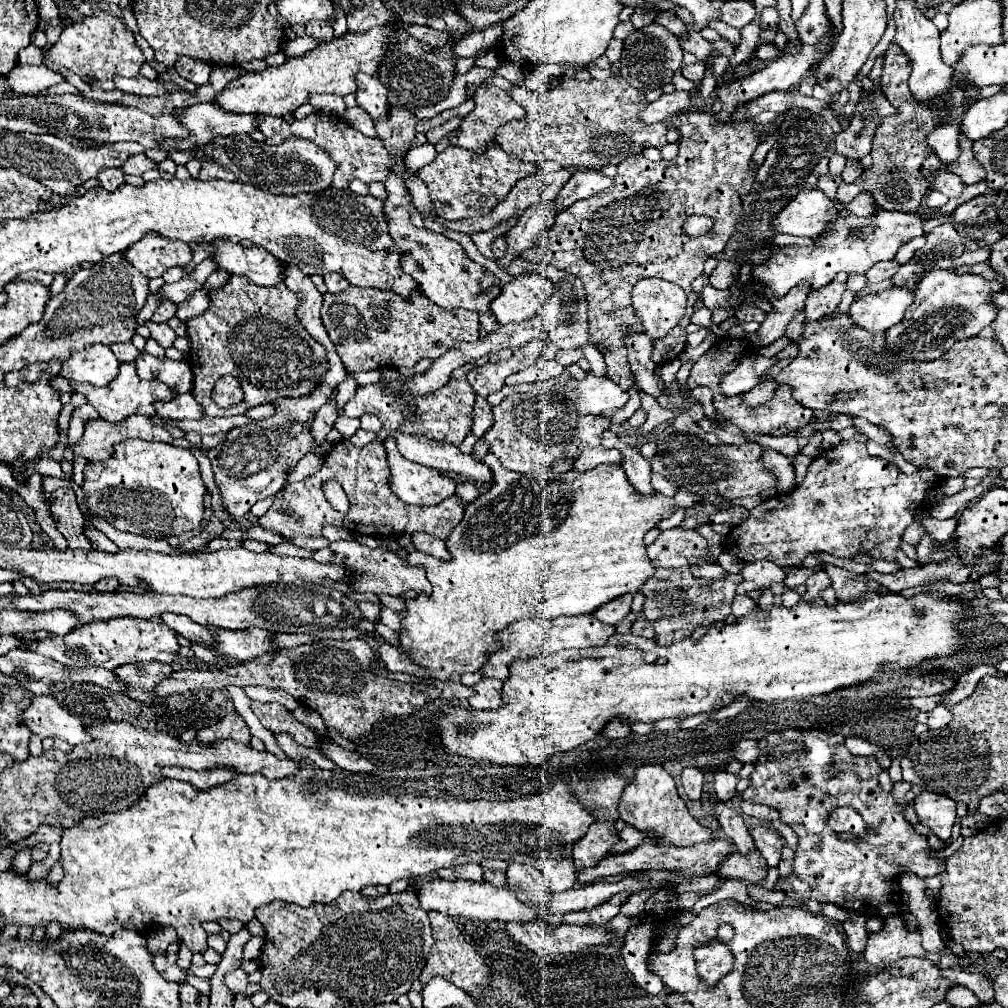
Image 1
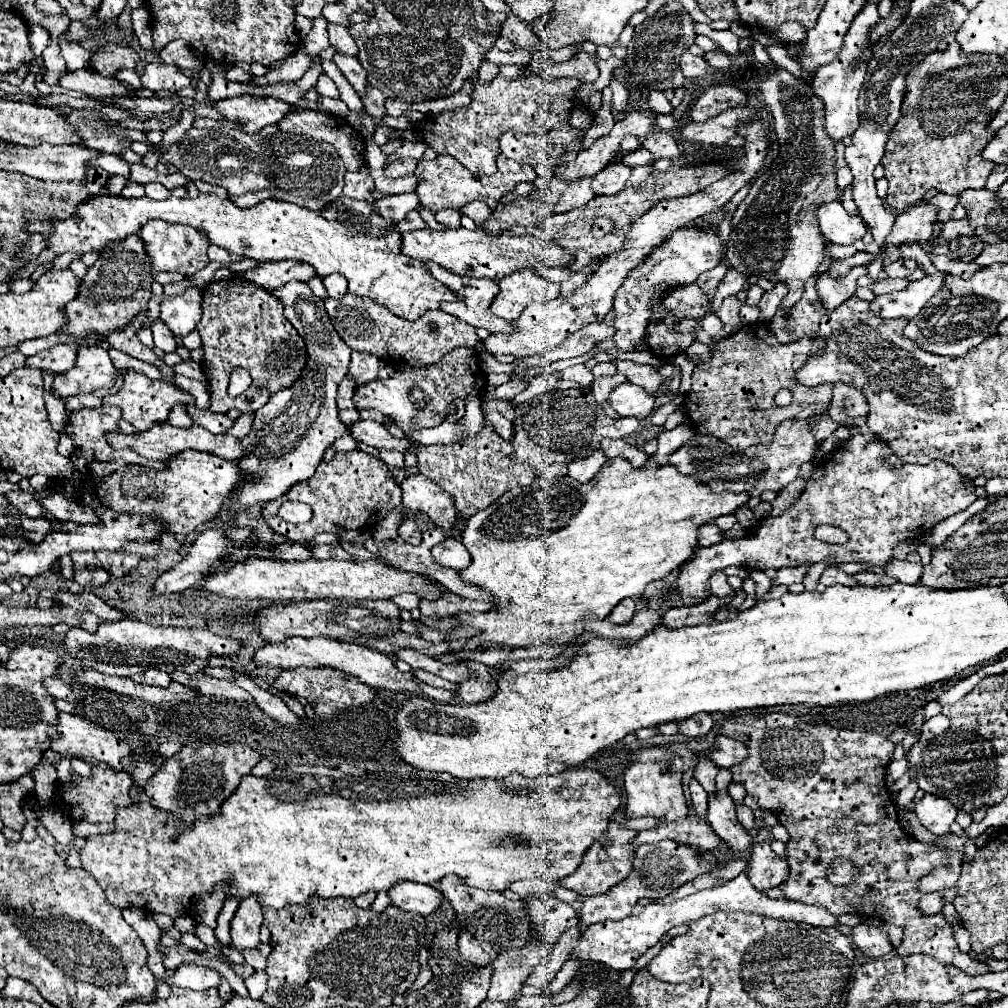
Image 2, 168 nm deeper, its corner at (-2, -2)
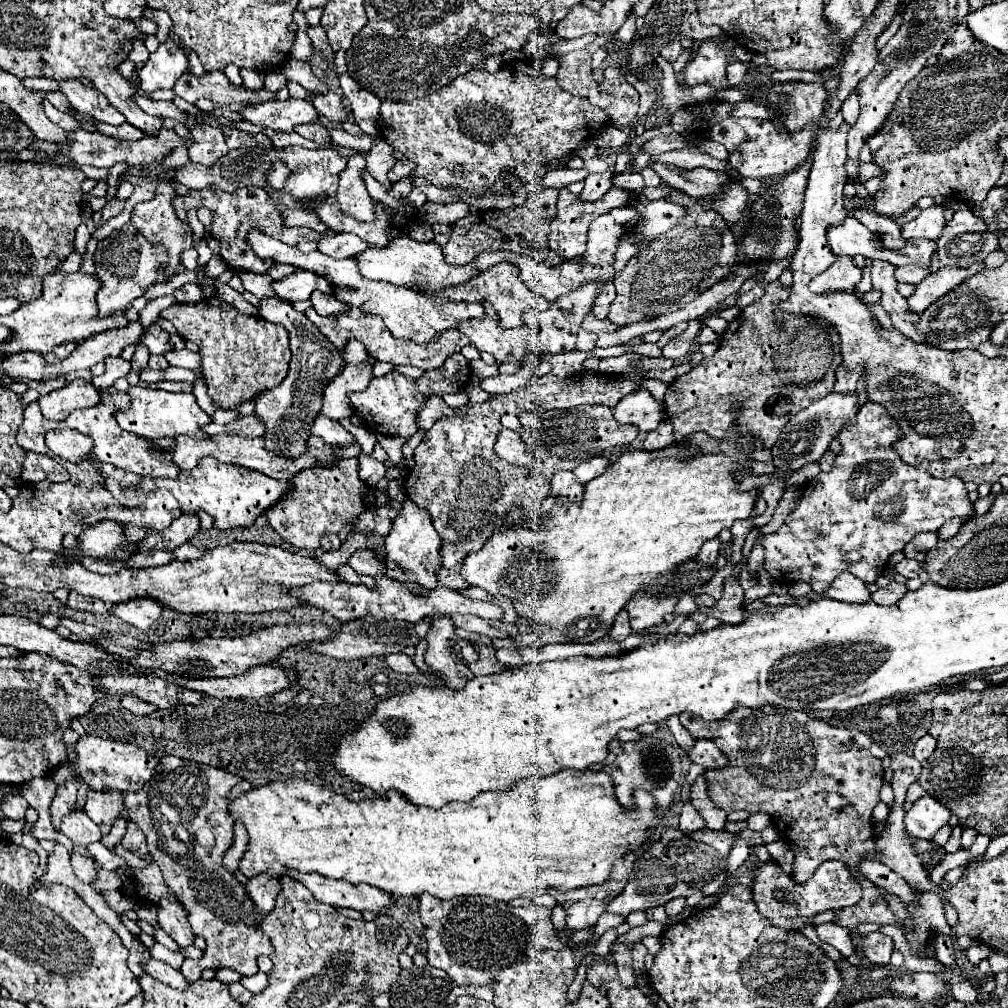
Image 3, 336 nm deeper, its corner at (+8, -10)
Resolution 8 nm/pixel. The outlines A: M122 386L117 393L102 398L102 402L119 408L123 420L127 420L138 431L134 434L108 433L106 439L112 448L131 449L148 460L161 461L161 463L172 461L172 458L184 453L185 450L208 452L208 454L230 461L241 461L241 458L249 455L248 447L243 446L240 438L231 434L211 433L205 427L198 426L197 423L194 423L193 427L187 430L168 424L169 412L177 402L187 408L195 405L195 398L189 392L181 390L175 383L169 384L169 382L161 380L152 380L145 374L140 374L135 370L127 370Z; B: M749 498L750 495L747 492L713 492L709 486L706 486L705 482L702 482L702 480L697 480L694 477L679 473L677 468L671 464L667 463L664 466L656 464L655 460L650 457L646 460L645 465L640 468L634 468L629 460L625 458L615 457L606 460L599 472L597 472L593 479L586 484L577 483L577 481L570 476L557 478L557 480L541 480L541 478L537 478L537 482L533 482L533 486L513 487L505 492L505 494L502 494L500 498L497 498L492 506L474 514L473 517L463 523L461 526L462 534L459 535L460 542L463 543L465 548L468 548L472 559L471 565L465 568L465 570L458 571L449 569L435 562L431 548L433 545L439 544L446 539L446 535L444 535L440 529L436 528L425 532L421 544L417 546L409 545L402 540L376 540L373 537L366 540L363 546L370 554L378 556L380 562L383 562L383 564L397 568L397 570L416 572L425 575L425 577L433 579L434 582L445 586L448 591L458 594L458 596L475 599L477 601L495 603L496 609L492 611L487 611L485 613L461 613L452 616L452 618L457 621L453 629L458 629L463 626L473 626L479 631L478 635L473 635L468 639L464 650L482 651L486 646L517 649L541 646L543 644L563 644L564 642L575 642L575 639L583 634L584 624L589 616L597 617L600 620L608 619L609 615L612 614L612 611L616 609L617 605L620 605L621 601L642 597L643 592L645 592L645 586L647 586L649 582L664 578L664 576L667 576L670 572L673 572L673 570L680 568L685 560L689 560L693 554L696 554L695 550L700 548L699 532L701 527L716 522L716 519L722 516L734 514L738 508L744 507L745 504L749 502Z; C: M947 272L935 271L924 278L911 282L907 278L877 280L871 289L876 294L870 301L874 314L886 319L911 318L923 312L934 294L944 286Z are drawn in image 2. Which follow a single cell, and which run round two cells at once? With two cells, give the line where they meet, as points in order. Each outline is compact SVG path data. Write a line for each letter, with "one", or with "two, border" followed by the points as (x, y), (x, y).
A: two, border (166, 422), (152, 428), (138, 431)
B: two, border (460, 571), (459, 574), (463, 580), (487, 590), (491, 594), (493, 601)
C: two, border (911, 282), (900, 290), (876, 295)

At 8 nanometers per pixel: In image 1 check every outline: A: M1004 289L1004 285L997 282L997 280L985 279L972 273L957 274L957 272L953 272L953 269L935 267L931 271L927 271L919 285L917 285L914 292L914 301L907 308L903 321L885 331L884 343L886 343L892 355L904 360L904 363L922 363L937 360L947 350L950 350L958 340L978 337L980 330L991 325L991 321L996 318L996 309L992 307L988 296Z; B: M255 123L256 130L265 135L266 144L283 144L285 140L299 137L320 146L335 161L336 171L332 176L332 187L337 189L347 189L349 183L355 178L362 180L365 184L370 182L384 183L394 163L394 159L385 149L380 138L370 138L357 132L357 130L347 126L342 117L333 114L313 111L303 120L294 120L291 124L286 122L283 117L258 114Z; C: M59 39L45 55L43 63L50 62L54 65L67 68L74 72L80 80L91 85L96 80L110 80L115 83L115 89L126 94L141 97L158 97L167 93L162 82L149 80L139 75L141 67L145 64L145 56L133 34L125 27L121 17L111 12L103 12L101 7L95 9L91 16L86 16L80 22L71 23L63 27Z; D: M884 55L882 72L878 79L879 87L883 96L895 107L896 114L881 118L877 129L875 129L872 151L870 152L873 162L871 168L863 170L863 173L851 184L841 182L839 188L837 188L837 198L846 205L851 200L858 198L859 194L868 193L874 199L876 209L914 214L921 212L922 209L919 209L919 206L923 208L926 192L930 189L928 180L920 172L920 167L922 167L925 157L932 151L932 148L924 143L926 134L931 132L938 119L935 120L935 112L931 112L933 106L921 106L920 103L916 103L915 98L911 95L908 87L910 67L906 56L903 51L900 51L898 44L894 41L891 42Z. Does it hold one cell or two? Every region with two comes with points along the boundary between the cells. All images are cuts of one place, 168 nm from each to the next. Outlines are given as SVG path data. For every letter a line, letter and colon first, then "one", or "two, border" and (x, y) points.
A: one
B: one
C: two, border (138, 75), (133, 77), (115, 75), (111, 78)
D: one

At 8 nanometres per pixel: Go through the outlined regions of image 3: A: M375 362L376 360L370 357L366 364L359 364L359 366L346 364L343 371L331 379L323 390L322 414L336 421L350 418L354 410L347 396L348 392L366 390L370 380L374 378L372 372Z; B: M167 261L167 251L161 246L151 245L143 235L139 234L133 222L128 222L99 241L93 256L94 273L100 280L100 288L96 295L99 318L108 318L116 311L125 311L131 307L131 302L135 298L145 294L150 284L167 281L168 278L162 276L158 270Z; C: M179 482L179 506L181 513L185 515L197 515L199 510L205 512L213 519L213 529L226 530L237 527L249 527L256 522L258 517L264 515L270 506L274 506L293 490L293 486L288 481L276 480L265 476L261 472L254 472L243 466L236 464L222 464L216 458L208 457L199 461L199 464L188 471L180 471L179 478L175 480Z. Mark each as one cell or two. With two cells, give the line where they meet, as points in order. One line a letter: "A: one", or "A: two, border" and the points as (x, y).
A: one
B: one
C: one

